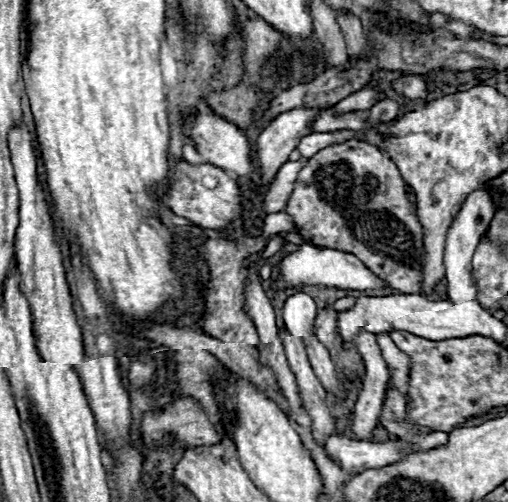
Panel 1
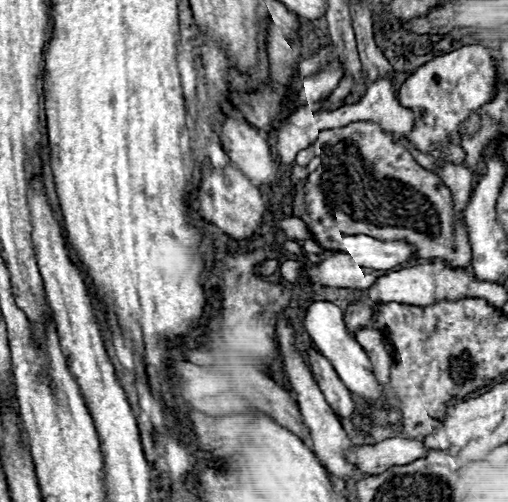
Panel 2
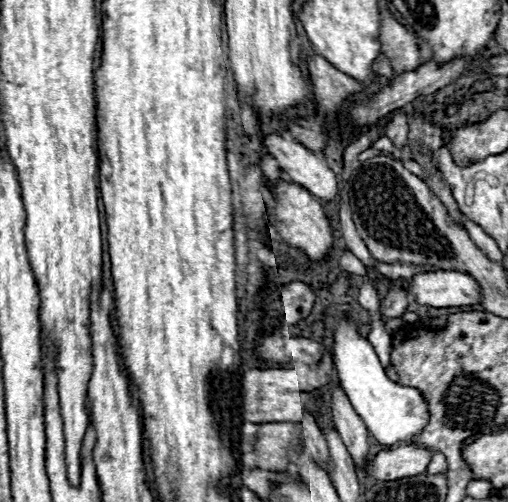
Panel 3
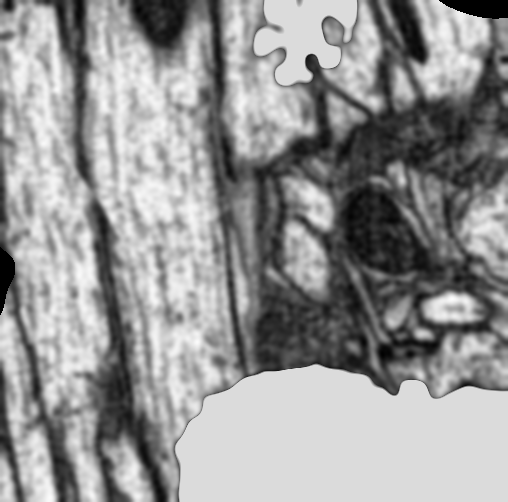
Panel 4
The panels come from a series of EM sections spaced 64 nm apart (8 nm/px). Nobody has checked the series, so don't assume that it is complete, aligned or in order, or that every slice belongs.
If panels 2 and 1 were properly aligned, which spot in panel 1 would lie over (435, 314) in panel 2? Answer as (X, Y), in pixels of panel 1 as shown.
(445, 345)

